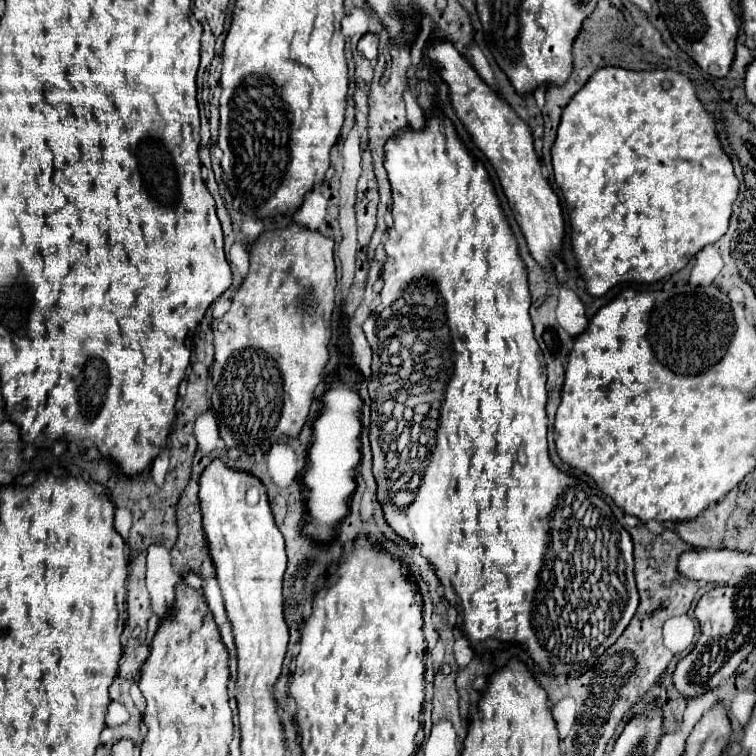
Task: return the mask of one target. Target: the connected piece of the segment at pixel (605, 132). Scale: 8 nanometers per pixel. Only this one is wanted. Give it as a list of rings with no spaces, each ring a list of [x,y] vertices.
[[[605,66],[585,82],[585,86],[571,98],[569,106],[565,108],[565,114],[561,116],[561,126],[557,130],[557,140],[551,150],[553,156],[553,170],[555,170],[555,182],[561,188],[567,210],[569,210],[569,222],[571,222],[571,246],[579,262],[579,272],[587,280],[587,290],[593,296],[603,296],[611,286],[623,284],[623,282],[641,282],[641,284],[653,284],[673,272],[679,272],[687,266],[687,262],[707,244],[717,242],[729,228],[729,218],[733,210],[733,202],[739,196],[739,180],[733,172],[731,158],[723,152],[715,118],[711,112],[705,110],[705,106],[699,102],[695,88],[687,76],[675,70],[625,70],[619,66]]]

